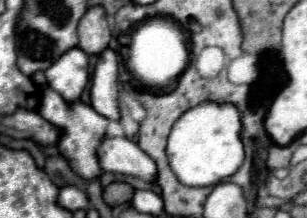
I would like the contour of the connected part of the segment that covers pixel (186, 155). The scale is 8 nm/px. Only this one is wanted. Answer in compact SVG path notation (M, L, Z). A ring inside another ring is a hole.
M204 101L186 111L168 135L166 155L178 181L188 187L214 187L232 177L244 161L242 113L234 103Z

